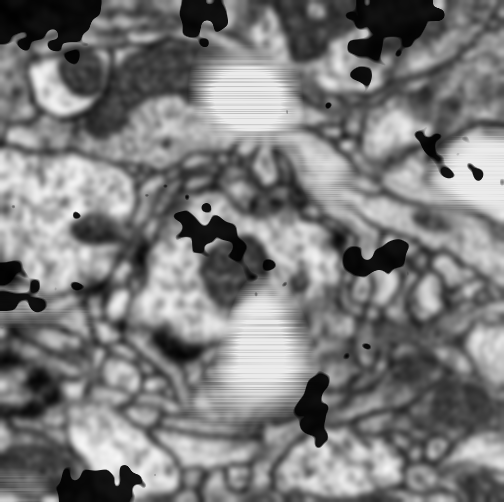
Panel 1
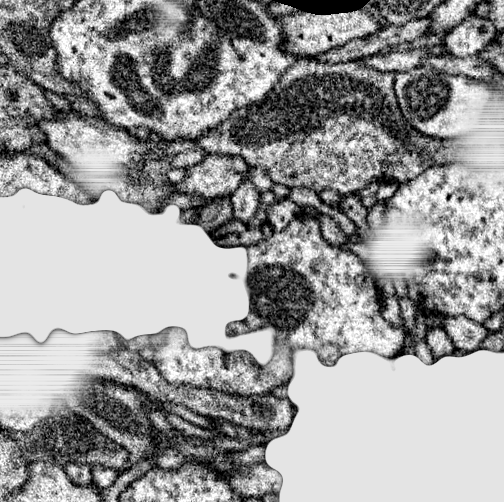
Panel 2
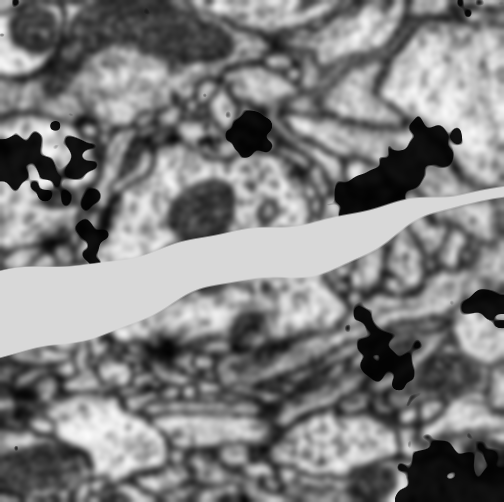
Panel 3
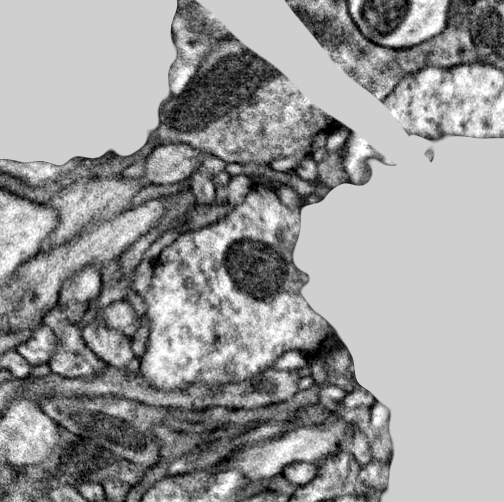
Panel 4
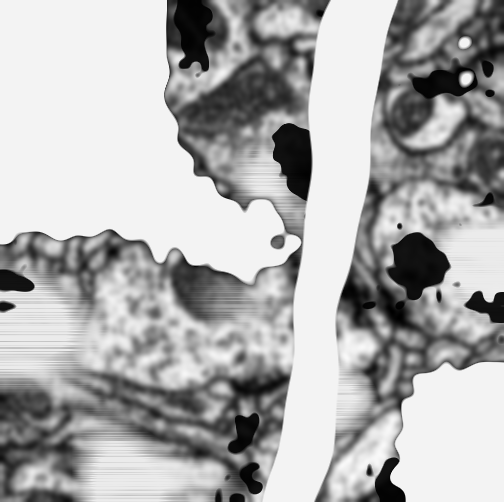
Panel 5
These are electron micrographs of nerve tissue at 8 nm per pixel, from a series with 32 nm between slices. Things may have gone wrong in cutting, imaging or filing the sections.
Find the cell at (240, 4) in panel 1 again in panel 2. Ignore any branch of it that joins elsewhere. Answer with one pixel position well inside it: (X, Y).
(309, 34)

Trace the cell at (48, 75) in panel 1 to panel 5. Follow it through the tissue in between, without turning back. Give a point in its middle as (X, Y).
(415, 116)

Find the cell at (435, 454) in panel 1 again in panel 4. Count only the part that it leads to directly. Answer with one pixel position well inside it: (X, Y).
(94, 493)

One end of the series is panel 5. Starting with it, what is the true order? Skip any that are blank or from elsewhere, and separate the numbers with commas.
5, 4, 2, 3, 1

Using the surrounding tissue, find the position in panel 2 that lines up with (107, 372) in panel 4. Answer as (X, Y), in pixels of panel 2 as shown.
(123, 356)

